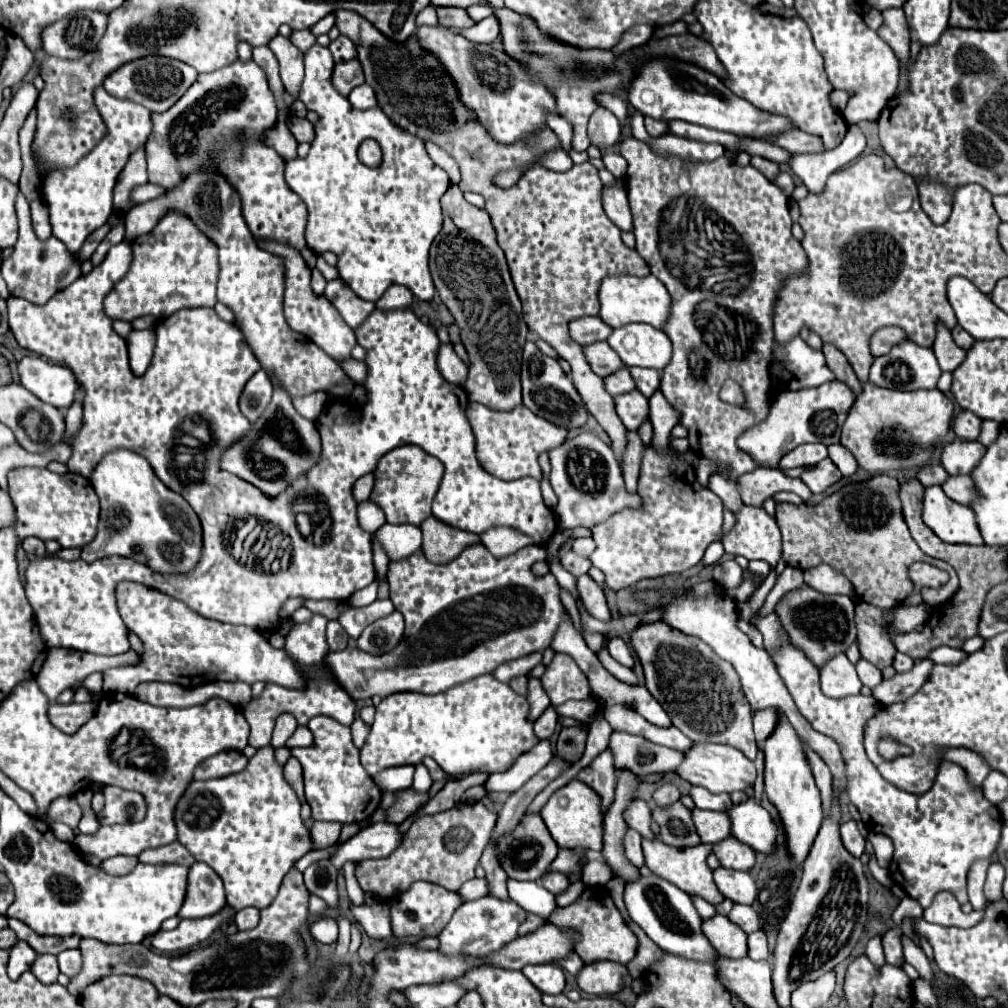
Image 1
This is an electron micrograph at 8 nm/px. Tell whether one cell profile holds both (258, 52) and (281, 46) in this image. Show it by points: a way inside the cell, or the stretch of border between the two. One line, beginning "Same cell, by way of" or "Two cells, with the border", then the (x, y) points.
Two cells, with the border (268, 46), (271, 48), (271, 51), (273, 51), (273, 53), (277, 56), (280, 67), (280, 78), (283, 82), (286, 91)

